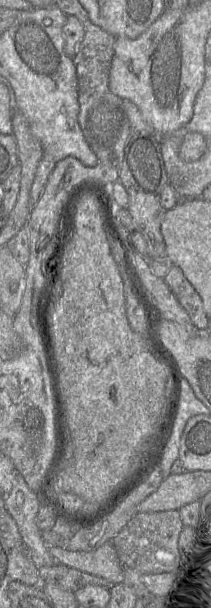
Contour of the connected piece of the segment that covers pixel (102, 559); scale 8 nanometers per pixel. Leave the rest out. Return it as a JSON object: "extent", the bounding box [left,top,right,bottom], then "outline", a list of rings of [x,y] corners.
{"extent":[49,541,123,585],"outline":[[[109,541],[95,550],[89,552],[70,551],[60,546],[49,546],[49,553],[56,559],[57,563],[78,569],[80,571],[100,576],[106,579],[109,585],[123,582],[123,570],[116,549],[112,541]]]}

